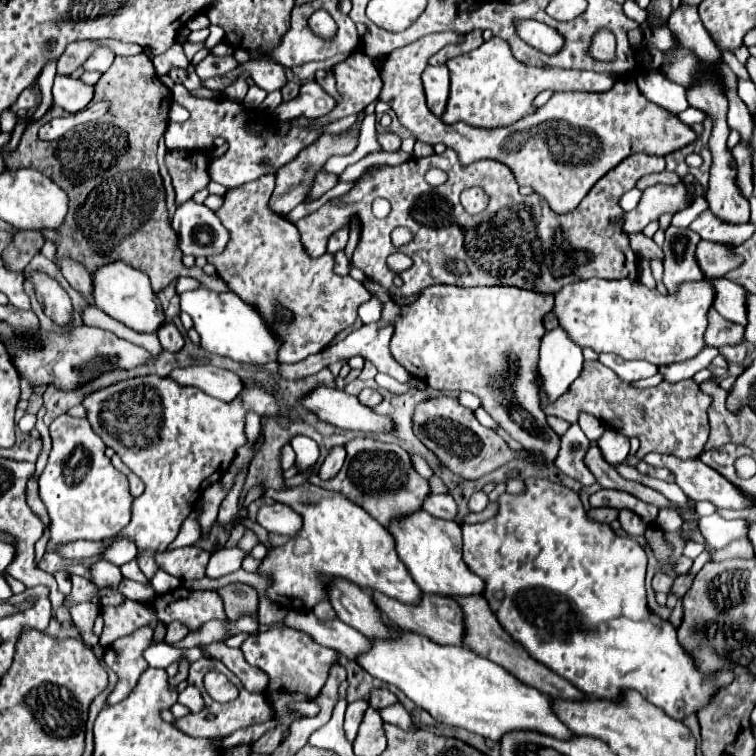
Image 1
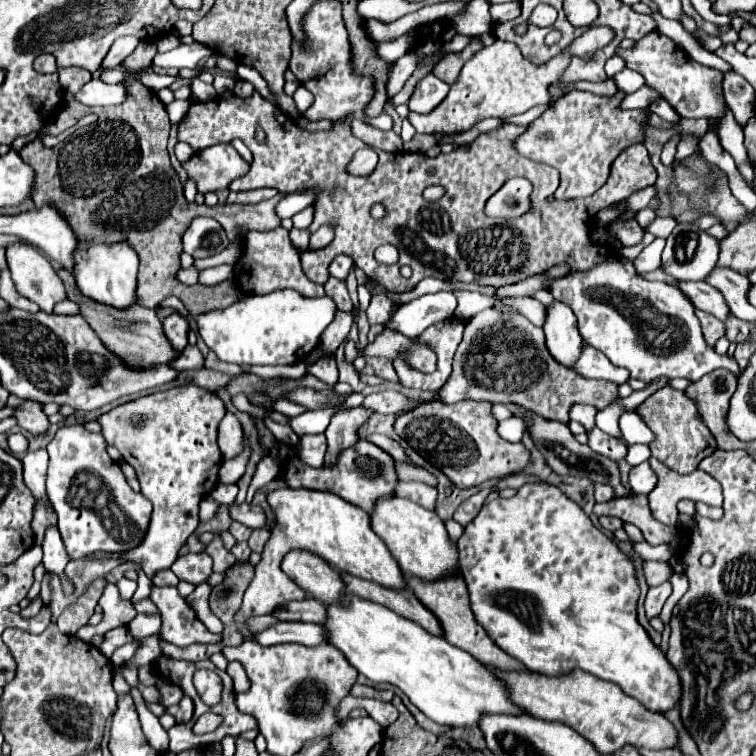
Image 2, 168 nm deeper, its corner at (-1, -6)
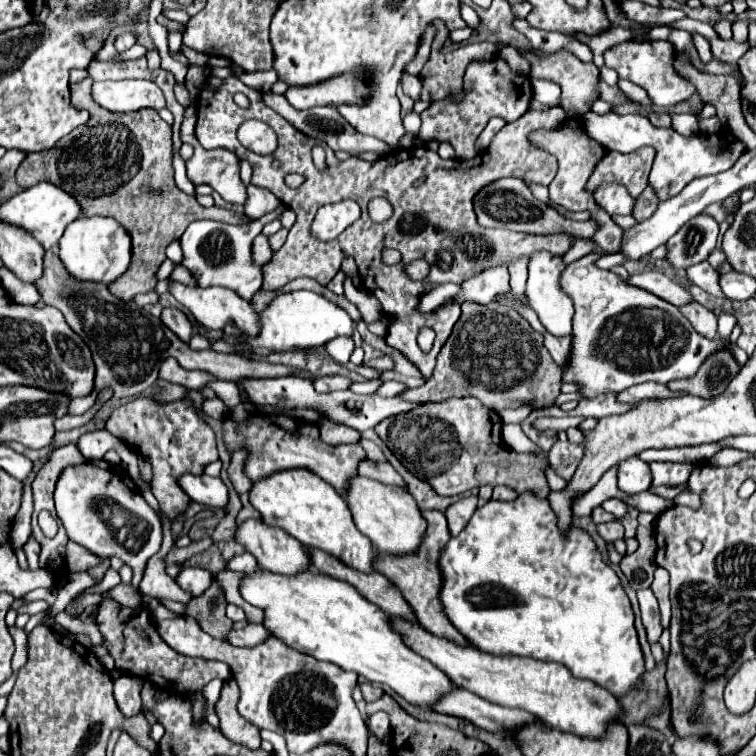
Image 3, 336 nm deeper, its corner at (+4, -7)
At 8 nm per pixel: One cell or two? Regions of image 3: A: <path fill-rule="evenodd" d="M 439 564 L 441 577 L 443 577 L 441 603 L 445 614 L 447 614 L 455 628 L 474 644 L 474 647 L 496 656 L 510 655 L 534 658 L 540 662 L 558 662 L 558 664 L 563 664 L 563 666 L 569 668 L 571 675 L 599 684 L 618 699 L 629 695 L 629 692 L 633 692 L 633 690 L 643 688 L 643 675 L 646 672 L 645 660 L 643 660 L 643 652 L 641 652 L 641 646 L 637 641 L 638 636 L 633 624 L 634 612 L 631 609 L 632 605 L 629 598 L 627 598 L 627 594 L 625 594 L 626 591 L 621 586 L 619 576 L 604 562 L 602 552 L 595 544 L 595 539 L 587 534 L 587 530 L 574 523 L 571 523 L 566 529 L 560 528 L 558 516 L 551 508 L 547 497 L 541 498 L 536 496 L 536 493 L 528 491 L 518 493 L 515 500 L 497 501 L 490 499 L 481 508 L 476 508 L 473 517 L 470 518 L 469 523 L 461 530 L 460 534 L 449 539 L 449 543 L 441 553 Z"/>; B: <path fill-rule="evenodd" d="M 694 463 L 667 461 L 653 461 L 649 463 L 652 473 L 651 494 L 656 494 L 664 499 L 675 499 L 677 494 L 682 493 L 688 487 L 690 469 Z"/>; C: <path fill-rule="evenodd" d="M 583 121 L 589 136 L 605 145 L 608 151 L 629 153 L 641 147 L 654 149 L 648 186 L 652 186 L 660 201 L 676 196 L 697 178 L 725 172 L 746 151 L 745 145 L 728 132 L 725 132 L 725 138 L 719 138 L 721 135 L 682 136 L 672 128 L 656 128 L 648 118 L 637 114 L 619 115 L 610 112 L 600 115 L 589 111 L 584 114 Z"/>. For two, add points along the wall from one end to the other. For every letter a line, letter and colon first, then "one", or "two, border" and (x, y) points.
A: one
B: two, border (652, 486), (681, 486), (683, 488)
C: one

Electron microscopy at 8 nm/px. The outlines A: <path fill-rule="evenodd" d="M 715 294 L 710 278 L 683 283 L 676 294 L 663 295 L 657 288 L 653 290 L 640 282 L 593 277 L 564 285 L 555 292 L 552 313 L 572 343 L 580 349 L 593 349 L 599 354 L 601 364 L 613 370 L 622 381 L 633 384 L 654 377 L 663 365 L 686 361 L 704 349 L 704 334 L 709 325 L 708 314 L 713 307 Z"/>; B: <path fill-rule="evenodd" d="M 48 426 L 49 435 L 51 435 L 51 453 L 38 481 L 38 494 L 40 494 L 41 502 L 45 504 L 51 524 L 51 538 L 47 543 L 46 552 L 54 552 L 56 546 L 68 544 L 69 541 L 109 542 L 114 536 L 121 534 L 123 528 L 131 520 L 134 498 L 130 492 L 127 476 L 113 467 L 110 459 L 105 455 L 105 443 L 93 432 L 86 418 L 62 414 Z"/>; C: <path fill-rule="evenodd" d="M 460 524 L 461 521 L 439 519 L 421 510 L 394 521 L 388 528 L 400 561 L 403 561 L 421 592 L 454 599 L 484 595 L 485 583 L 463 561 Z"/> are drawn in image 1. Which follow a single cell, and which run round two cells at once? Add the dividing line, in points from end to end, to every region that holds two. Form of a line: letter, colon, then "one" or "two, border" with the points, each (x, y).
A: two, border (599, 354), (606, 352), (617, 354), (626, 359), (644, 359), (657, 368)
B: one
C: one

